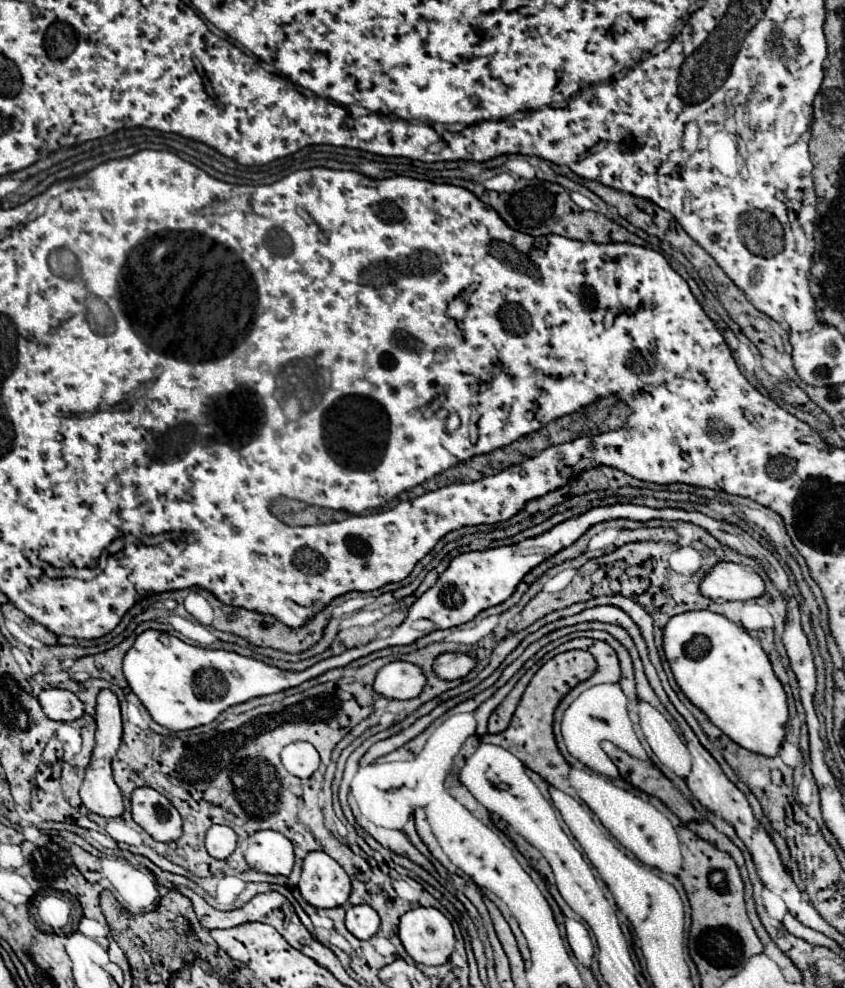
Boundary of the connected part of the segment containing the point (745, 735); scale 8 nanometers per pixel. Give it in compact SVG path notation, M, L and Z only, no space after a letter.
M683 612L673 616L663 630L663 652L675 676L675 682L683 690L683 694L695 704L721 732L725 732L735 744L745 750L777 756L785 732L787 732L787 700L781 682L777 680L767 654L763 652L759 640L751 638L743 628L733 624L721 614L715 612Z

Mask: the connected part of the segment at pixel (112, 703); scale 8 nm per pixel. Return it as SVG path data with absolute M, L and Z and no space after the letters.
M101 690L97 696L97 708L95 708L95 722L97 722L97 730L95 730L95 748L91 756L91 764L89 770L85 772L85 780L81 784L81 800L83 804L105 818L117 818L123 814L123 798L121 792L117 788L117 784L113 782L113 774L111 774L111 760L119 750L121 744L121 710L119 710L119 700L111 690Z

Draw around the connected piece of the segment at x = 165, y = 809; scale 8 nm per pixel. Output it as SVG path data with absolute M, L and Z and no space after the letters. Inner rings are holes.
M137 788L131 798L133 820L157 842L173 842L181 836L177 808L153 788Z

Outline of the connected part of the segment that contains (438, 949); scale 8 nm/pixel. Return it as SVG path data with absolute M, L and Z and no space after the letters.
M415 908L401 916L399 938L407 954L425 966L441 966L455 944L451 922L435 908Z

